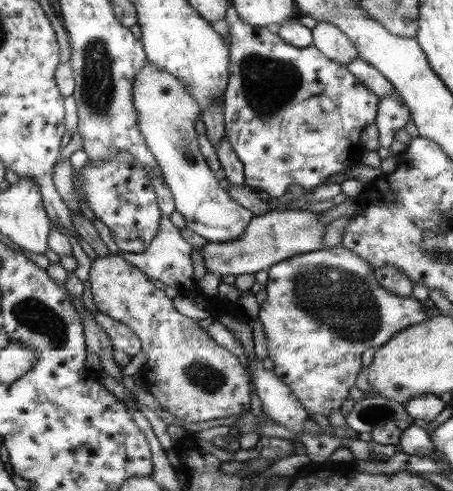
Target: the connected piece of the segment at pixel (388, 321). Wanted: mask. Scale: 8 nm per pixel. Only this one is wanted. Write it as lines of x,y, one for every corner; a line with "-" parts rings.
337,246
331,249
322,248
314,252
299,254
273,264
268,269
268,272
270,278
265,284
267,297
265,303
262,304
259,310
259,318
264,326
264,332
266,333
268,342
268,359
272,361
274,372
291,387
293,393
296,394
299,401
305,406
310,416
316,414
316,412
328,416
331,410
340,409
342,402
348,398
350,388
356,385
355,380
358,377
358,370
362,368
362,352
364,352
364,350
386,345
396,333
400,333
410,326
421,324
421,322
427,320
431,313
425,304
418,301
414,296
396,296
393,292
380,286
378,280
374,278
375,270
373,266
362,255
356,254
353,250
348,250
348,247

